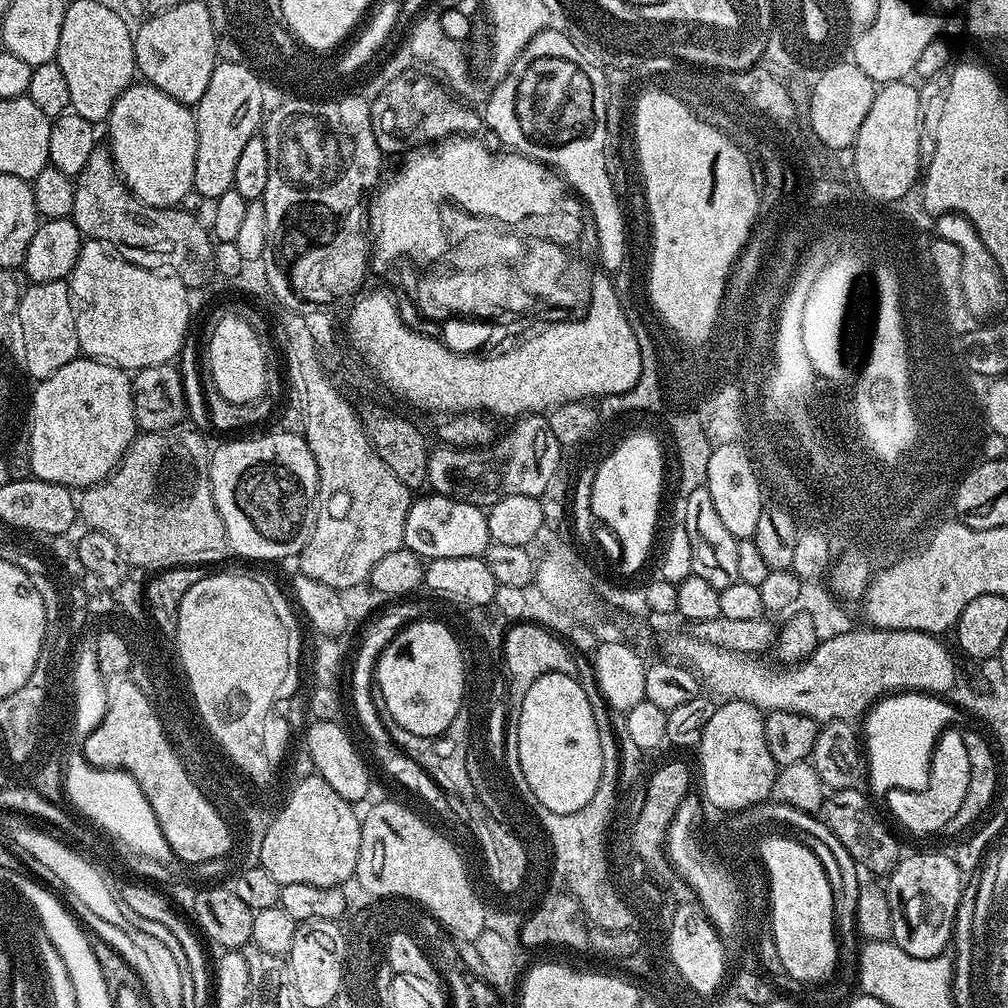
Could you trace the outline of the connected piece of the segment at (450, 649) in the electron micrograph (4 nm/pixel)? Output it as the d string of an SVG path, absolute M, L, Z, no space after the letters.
M435 619L420 627L402 627L396 637L386 645L379 656L375 670L375 683L382 688L382 695L386 700L386 707L399 726L411 734L424 736L442 736L452 723L452 714L456 712L456 705L460 699L461 666L460 651L456 648L461 644L454 632L445 632L447 623L435 626Z

